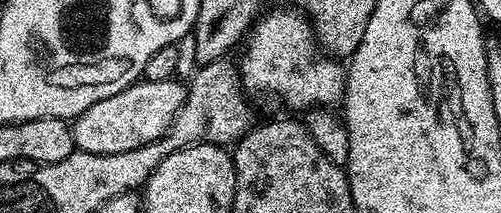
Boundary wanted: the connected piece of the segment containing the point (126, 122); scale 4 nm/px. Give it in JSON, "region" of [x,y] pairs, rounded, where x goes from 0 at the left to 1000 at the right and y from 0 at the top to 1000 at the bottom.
{"region":[[[277,371],[248,427],[216,446],[216,465],[200,465],[200,484],[184,484],[176,521],[146,554],[150,704],[192,728],[232,728],[240,709],[263,709],[263,690],[287,690],[335,615],[369,460],[371,399],[361,376]]]}

